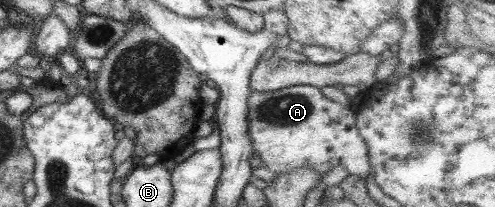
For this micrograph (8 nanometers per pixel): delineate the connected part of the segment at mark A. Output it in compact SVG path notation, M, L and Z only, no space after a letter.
M309 85L288 86L273 92L252 91L248 98L249 134L254 152L262 158L263 167L276 174L301 167L313 167L319 174L326 174L338 164L343 164L350 175L367 177L370 173L368 146L356 127L356 115L352 109L329 100L321 89Z

